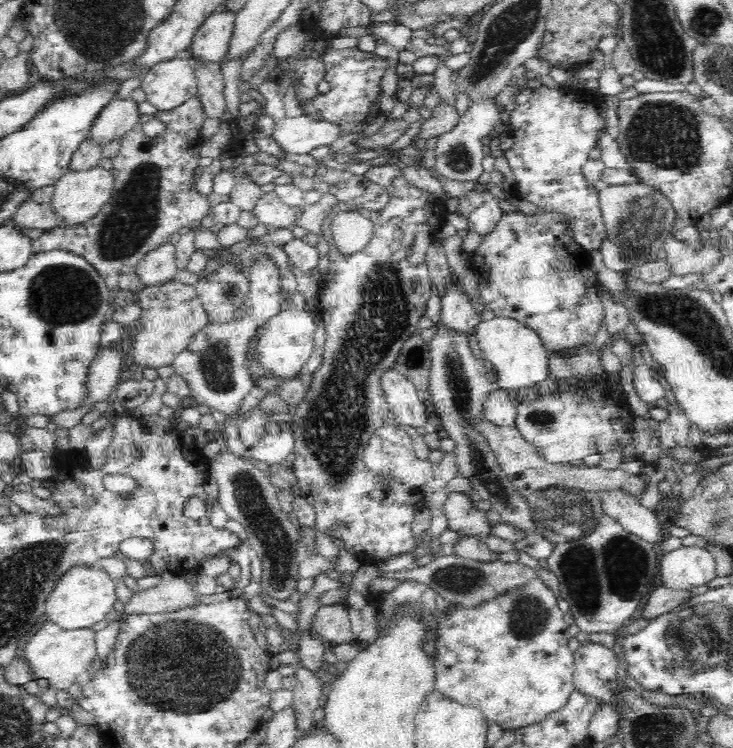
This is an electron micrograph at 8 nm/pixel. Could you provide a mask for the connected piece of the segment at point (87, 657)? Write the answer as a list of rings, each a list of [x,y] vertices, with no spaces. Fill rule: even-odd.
[[[46,621],[37,632],[30,637],[19,655],[28,665],[31,680],[48,680],[49,686],[56,690],[68,690],[76,683],[76,677],[87,672],[92,660],[96,657],[94,634],[91,628],[78,630],[62,630],[53,622]]]

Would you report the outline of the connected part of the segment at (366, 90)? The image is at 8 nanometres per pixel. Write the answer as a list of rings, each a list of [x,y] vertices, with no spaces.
[[[358,48],[331,49],[322,57],[327,68],[328,90],[308,106],[309,116],[341,122],[344,131],[349,131],[367,117],[373,102],[380,100],[380,81],[390,64],[374,51],[364,52]]]

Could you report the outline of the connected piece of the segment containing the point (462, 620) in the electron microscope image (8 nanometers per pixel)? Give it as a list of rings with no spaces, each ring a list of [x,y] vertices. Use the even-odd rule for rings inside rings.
[[[538,576],[526,580],[521,586],[504,590],[494,594],[492,598],[478,603],[450,602],[444,610],[440,610],[433,619],[432,654],[428,654],[429,664],[433,670],[433,688],[436,692],[456,701],[464,706],[476,708],[484,714],[489,724],[498,724],[504,730],[515,730],[525,726],[534,726],[538,722],[545,720],[552,712],[562,708],[569,698],[570,692],[575,689],[572,674],[574,670],[573,652],[568,649],[568,640],[571,636],[566,631],[568,624],[564,621],[564,613],[558,607],[558,598],[554,595],[552,588],[546,586]]]

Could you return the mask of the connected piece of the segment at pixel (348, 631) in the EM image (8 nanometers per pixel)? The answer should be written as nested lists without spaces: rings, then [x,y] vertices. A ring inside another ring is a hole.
[[[342,604],[322,605],[310,618],[310,632],[337,644],[362,644],[351,627],[348,609]]]

